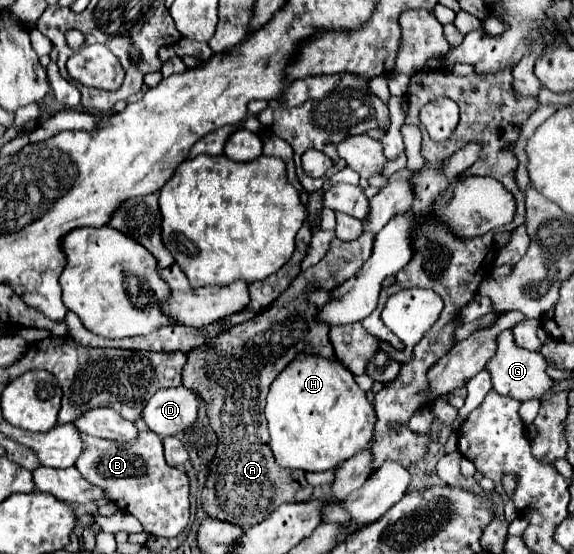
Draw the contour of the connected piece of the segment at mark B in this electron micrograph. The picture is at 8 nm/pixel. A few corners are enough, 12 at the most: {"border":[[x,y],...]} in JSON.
{"border":[[81,433],[79,473],[145,531],[189,525],[189,479],[159,435]]}

